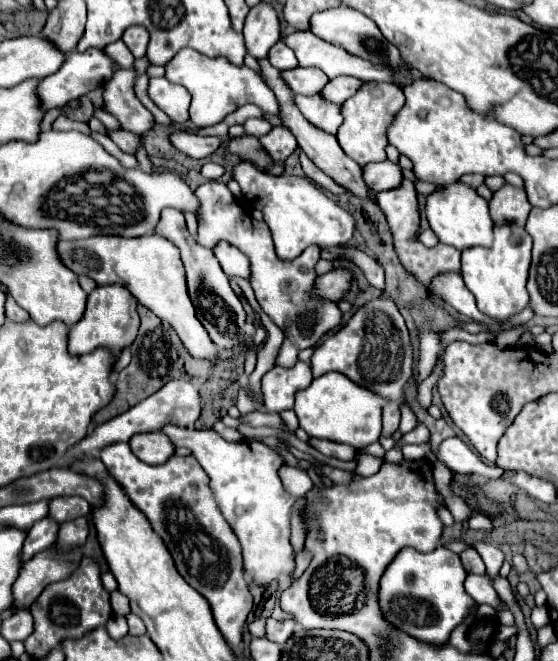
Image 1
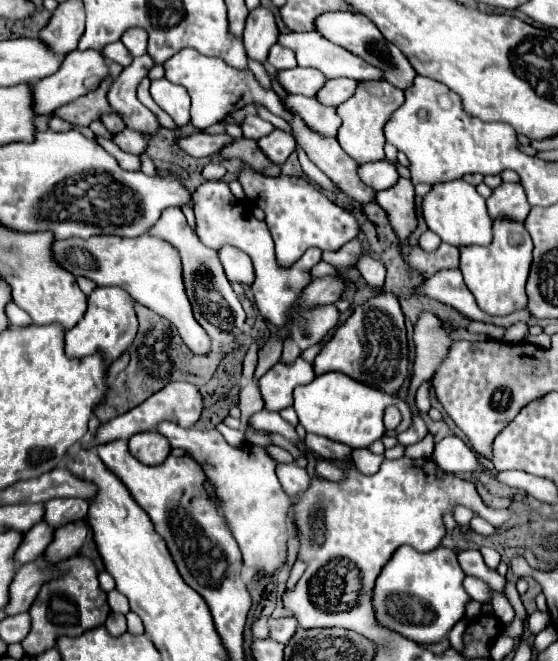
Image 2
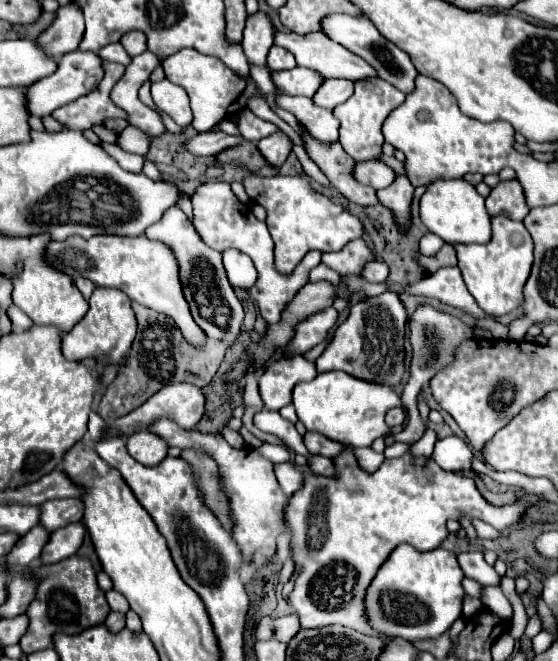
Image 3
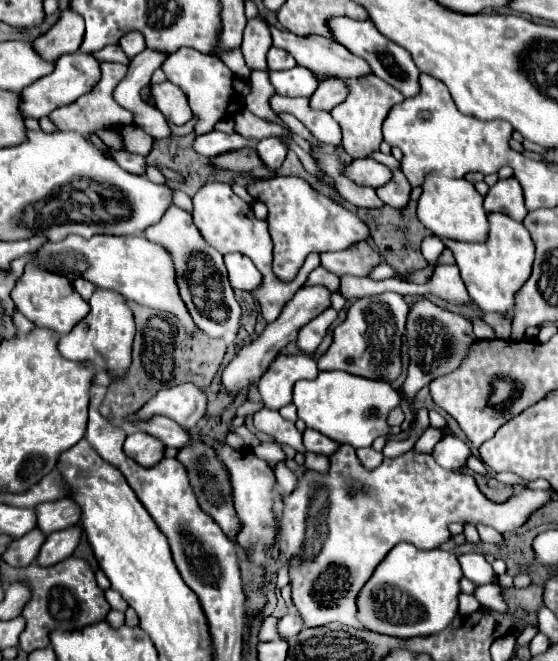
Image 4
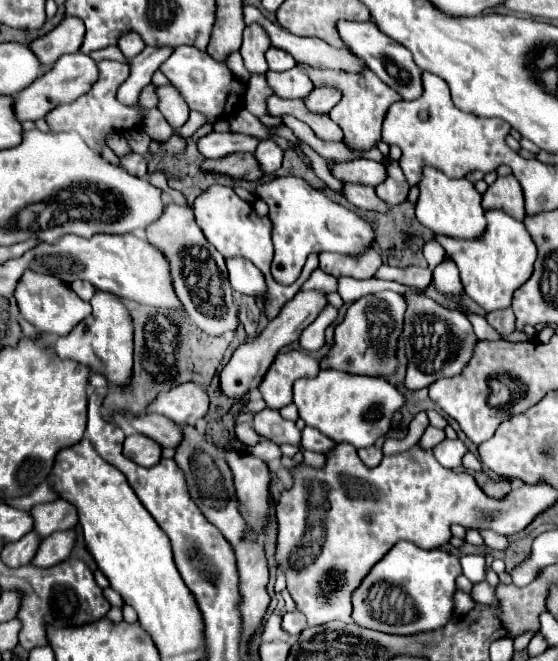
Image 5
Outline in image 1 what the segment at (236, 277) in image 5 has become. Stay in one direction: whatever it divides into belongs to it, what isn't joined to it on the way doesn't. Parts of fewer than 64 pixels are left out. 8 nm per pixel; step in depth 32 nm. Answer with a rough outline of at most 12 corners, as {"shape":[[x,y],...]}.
{"shape":[[228,242],[212,252],[228,276],[250,278],[250,262]]}

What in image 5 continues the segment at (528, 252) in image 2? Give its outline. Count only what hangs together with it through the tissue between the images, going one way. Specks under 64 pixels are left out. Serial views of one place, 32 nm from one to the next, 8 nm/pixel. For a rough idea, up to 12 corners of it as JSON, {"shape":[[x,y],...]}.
{"shape":[[488,210],[480,240],[436,240],[466,294],[510,308],[536,246],[520,220]]}

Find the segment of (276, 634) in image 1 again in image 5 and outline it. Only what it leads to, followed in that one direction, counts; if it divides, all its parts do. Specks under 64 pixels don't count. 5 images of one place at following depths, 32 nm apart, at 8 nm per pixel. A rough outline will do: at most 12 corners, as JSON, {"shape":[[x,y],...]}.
{"shape":[[298,610],[284,614],[282,628],[290,636],[306,628],[304,614]]}

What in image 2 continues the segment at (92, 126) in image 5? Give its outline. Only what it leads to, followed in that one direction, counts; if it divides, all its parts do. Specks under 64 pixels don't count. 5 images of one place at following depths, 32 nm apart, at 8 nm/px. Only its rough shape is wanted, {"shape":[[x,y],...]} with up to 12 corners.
{"shape":[[112,62],[110,76],[86,96],[56,110],[56,116],[88,126],[112,114],[106,100],[110,82],[122,66]]}

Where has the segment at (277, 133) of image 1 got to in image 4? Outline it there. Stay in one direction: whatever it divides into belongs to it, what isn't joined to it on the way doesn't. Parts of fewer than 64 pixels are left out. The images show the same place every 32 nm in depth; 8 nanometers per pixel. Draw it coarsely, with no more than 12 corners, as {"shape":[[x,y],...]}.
{"shape":[[278,136],[256,144],[262,162],[278,170],[286,158],[288,146]]}

